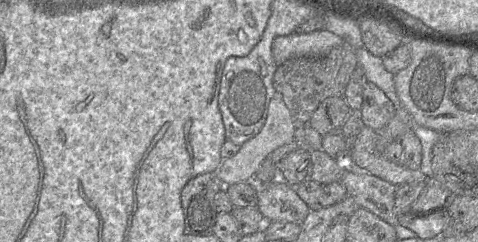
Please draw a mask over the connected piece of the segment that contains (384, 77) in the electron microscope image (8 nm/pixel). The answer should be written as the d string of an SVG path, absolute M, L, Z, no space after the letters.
M365 47L356 49L355 54L358 65L364 70L367 81L380 88L392 101L395 109L399 109L401 103L394 85L394 75L385 69L382 58L374 56Z

